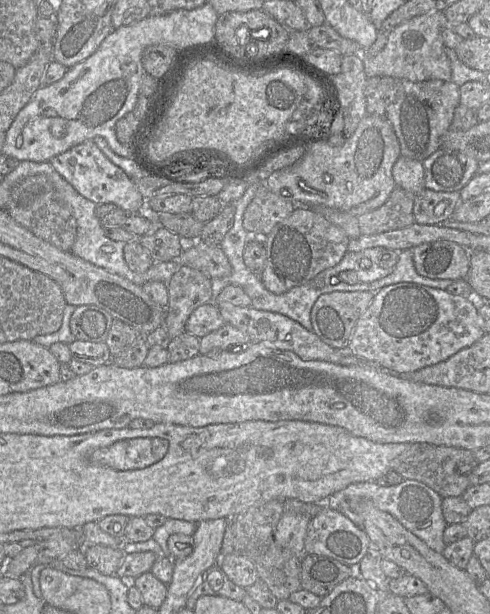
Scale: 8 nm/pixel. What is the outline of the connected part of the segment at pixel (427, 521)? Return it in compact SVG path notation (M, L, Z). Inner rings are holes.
M404 479L395 486L381 486L376 481L353 483L345 489L332 494L326 504L350 519L356 526L363 528L363 518L360 515L360 502L371 500L375 506L395 517L407 530L424 541L431 549L443 553L445 543L443 533L447 523L442 513L443 498L422 482Z

